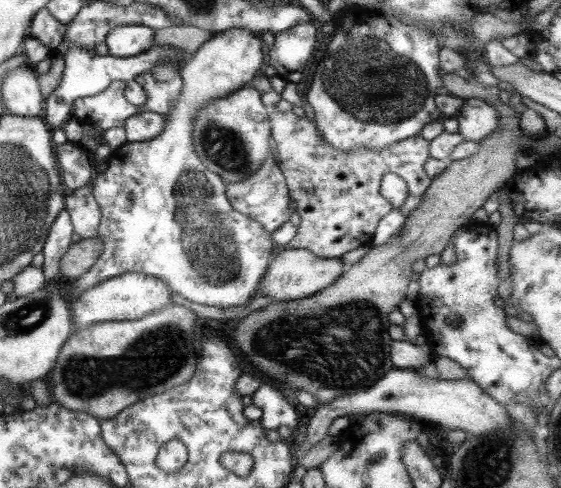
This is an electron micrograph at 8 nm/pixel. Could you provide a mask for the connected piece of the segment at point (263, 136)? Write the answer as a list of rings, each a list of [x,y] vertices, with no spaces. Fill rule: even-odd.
[[[252,85],[241,86],[225,97],[209,100],[199,110],[195,110],[195,114],[191,118],[195,156],[209,172],[216,174],[224,184],[236,183],[254,173],[267,157],[271,157],[269,151],[271,122],[269,122],[268,112],[269,110],[261,103],[258,91]]]

